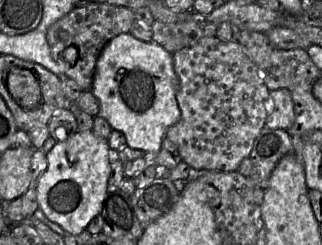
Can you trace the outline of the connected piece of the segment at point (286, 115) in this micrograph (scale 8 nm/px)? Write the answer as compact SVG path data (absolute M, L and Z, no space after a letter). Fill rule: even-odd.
M287 89L270 91L265 126L288 131L294 122L295 111L291 91Z

